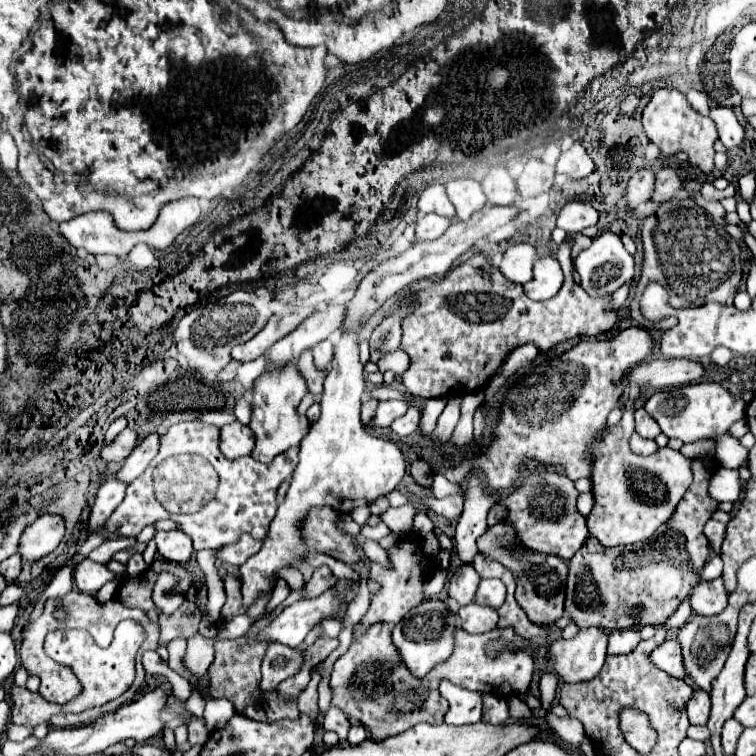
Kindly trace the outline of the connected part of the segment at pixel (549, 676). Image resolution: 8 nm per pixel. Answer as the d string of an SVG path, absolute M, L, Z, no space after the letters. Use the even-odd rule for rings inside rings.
M545 672L542 674L539 690L541 704L545 709L549 709L552 705L552 702L555 700L558 687L558 677L552 672Z

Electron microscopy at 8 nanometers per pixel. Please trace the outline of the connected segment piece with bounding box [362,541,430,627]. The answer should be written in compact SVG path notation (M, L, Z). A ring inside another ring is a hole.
M402 541L396 547L388 549L388 553L390 553L390 559L392 559L392 569L386 569L386 567L382 567L378 563L370 563L370 579L380 583L382 589L372 597L370 609L362 619L362 623L366 627L370 627L372 623L378 623L378 621L398 623L412 607L420 605L422 599L424 599L422 585L424 585L424 573L428 571L430 563L422 555L420 543L418 541Z

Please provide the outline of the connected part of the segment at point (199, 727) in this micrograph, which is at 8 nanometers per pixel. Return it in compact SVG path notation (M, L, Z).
M192 719L188 723L188 741L190 741L190 745L204 747L208 739L210 739L210 731L206 729L206 721L204 719Z

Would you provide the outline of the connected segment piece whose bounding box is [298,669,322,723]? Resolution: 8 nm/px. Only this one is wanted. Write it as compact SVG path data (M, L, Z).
M312 669L312 679L308 683L308 687L302 691L302 695L298 697L298 709L302 711L302 715L308 715L312 719L312 723L318 723L318 719L322 717L320 709L318 709L318 683L320 683L320 671Z

